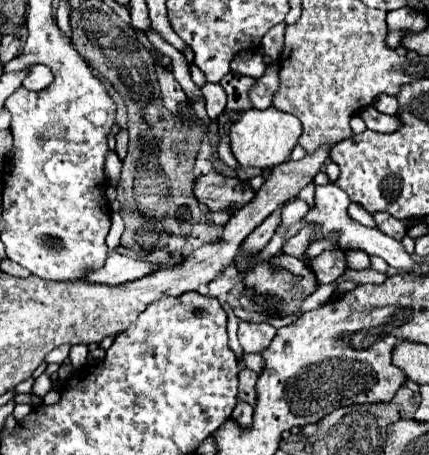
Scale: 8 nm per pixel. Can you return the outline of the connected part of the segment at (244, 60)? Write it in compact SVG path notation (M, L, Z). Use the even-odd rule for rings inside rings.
M254 50L254 52L240 52L232 64L230 64L230 70L238 72L238 74L246 74L246 76L252 76L252 78L260 78L266 70L266 64L262 60L262 52L260 50Z

